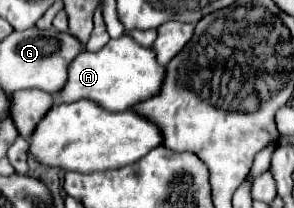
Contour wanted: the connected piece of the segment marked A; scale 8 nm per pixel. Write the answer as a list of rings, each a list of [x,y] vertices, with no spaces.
[[[129,35],[121,39],[111,39],[97,53],[81,51],[67,67],[67,85],[53,93],[55,103],[71,103],[79,99],[89,99],[107,111],[125,111],[131,105],[153,97],[165,77],[165,67],[155,61],[153,49],[137,45]]]

